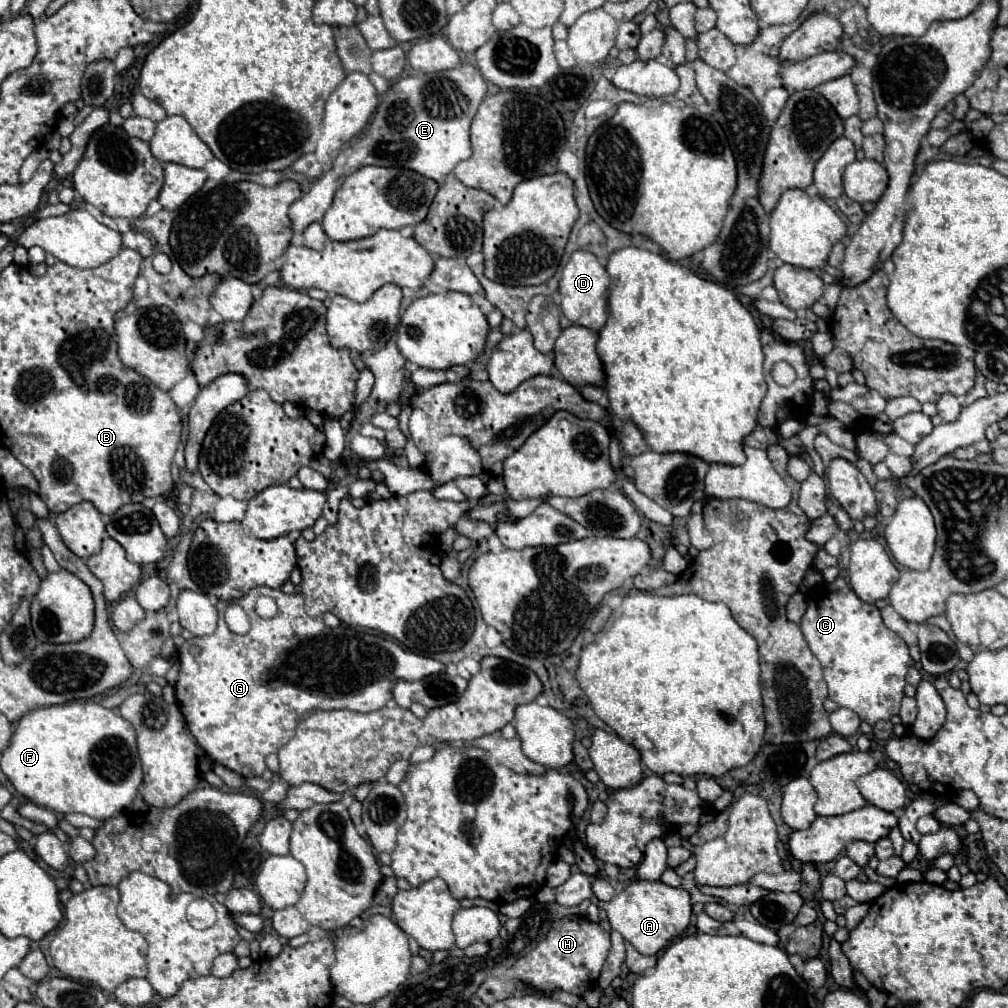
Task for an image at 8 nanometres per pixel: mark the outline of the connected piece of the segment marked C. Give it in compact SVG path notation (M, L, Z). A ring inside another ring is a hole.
M838 576L829 584L829 587L830 591L809 599L808 607L800 622L800 630L812 654L820 660L824 668L824 680L830 688L830 698L838 706L854 710L860 716L860 720L868 724L876 724L878 720L890 720L894 714L900 712L900 702L902 702L904 686L906 686L904 676L908 668L912 666L912 658L908 656L908 646L896 632L886 628L886 624L882 622L880 610L874 604L862 602L842 576Z

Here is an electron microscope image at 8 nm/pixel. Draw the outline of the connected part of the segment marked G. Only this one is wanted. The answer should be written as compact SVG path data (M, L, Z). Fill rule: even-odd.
M256 586L248 594L236 600L236 604L244 606L246 614L250 616L252 628L246 636L232 634L224 624L224 608L232 604L228 600L220 600L218 612L218 628L212 636L192 638L184 642L178 650L178 680L176 688L176 704L184 714L188 730L196 738L196 742L204 748L204 752L218 764L234 770L244 778L262 776L266 770L264 758L270 752L276 752L280 746L288 742L294 734L294 722L308 718L314 710L334 710L334 708L348 708L356 712L372 712L390 700L392 686L396 680L422 680L428 674L438 674L444 670L440 662L434 658L414 654L398 646L394 640L384 640L384 636L364 634L352 630L348 626L328 628L320 618L310 618L302 606L302 594L284 594L278 588ZM260 594L272 596L280 608L272 620L262 620L254 612L254 602ZM190 646L198 646L200 652L196 656L190 654Z

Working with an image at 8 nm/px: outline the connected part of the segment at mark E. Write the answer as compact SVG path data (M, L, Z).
M460 64L450 70L434 74L414 74L396 80L384 94L364 136L340 150L332 168L322 174L312 184L312 188L290 206L290 220L294 224L294 232L302 232L310 222L322 220L326 210L332 206L332 200L342 182L366 164L400 164L428 178L434 178L440 190L444 178L448 174L454 176L454 166L472 154L470 124L484 96L486 80L482 72L472 64Z

